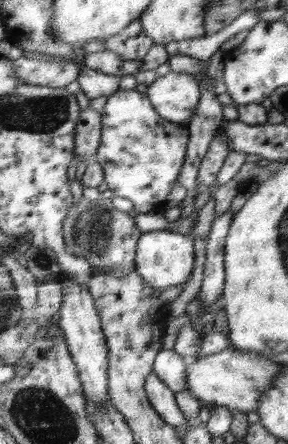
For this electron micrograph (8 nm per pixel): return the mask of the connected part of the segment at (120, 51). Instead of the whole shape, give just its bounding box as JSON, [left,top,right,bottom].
[103,17,154,61]

